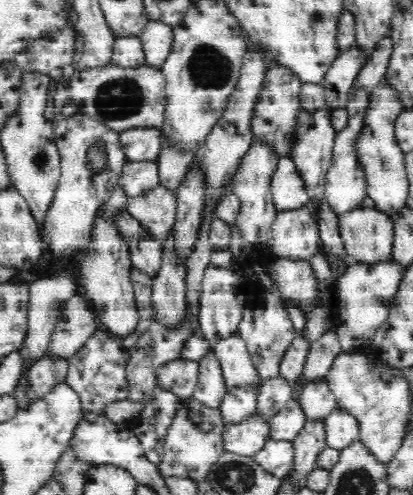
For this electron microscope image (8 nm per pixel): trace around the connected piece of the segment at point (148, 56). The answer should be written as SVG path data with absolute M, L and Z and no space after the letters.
M150 22L139 38L144 46L146 63L162 67L172 50L173 28L163 23Z

